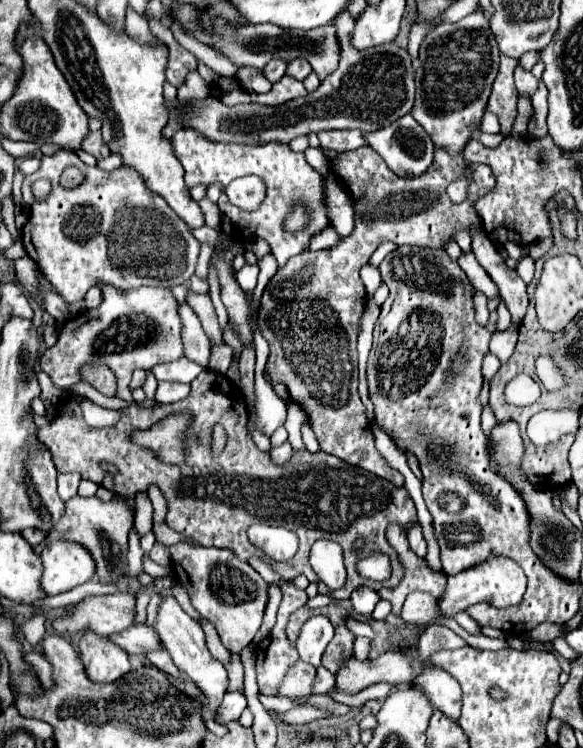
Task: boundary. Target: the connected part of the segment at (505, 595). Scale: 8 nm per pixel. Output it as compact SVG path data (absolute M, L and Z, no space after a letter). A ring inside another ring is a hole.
M488 556L484 564L478 564L476 568L468 568L456 576L450 576L444 598L438 604L442 614L446 618L452 618L456 612L466 610L476 602L488 602L496 608L508 608L508 606L520 604L524 592L526 592L526 576L522 568L506 556Z

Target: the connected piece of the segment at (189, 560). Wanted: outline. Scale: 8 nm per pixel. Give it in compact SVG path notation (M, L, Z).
M176 544L168 548L168 552L172 558L174 576L178 582L186 584L194 608L216 626L222 644L230 652L240 654L242 648L252 642L262 624L264 608L268 602L268 584L252 566L238 560L232 550Z

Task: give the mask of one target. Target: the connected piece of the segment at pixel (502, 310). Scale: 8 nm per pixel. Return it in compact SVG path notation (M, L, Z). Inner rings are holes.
M500 302L498 306L498 322L496 322L496 332L504 332L510 326L510 316L508 316L508 308L504 302Z

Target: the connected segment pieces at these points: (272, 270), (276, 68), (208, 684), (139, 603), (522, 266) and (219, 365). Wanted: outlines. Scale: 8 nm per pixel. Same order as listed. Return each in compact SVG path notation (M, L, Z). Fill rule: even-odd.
M266 254L266 256L260 260L260 276L258 276L258 286L256 286L254 298L260 298L262 290L266 288L266 284L270 282L270 278L276 274L276 270L278 270L276 258L274 258L272 254Z
M272 59L265 67L264 74L270 82L278 82L286 74L288 63L281 59Z
M164 594L164 602L160 604L160 610L158 610L158 616L156 616L156 622L154 622L154 628L162 640L162 644L166 646L166 650L170 652L172 660L176 662L176 666L188 674L188 678L200 688L200 692L208 698L208 708L214 712L224 694L228 692L228 672L226 668L210 654L208 646L206 646L206 636L202 632L202 626L190 618L180 606L178 602L170 596L170 594Z
M143 591L136 596L136 617L134 624L144 624L146 622L149 601L150 596L146 591Z
M526 256L522 262L518 262L516 272L518 272L518 276L520 276L526 284L530 284L532 278L534 278L534 260L532 260L530 256Z
M212 342L211 348L212 352L208 364L208 369L216 373L225 375L225 372L227 372L231 363L232 348L230 348L229 346L220 347L220 345L216 345Z

